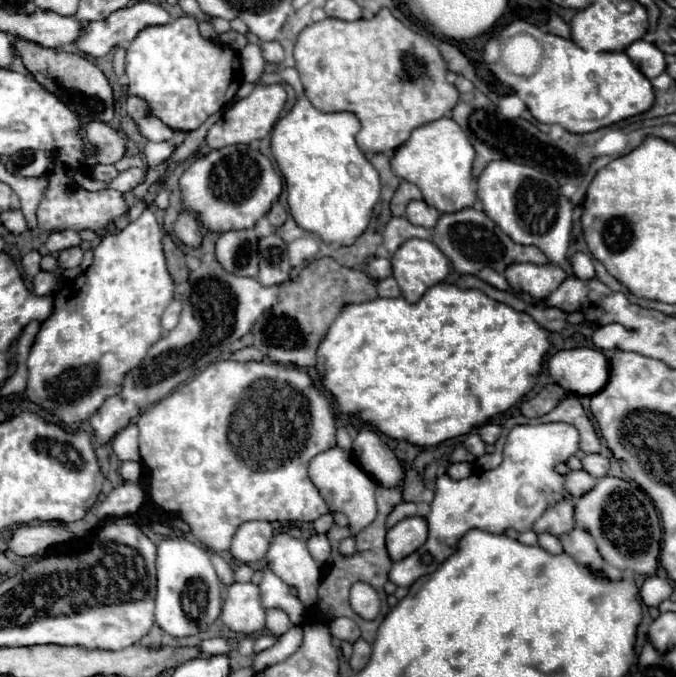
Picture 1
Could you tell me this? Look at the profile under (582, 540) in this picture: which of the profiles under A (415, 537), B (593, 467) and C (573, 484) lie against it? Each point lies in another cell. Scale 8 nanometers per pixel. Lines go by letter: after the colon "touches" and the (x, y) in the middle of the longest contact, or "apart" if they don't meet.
A: apart
B: apart
C: apart

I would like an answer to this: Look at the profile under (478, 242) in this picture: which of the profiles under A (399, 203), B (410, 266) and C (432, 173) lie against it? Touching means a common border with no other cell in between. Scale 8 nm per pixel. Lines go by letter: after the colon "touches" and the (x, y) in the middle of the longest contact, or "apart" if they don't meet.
A: apart
B: touches (442, 253)
C: touches (458, 210)

